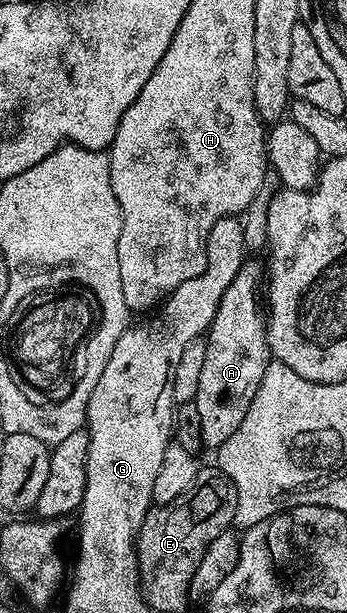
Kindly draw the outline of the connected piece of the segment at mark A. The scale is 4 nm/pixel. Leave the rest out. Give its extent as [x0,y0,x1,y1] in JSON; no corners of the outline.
[195,262,270,450]

